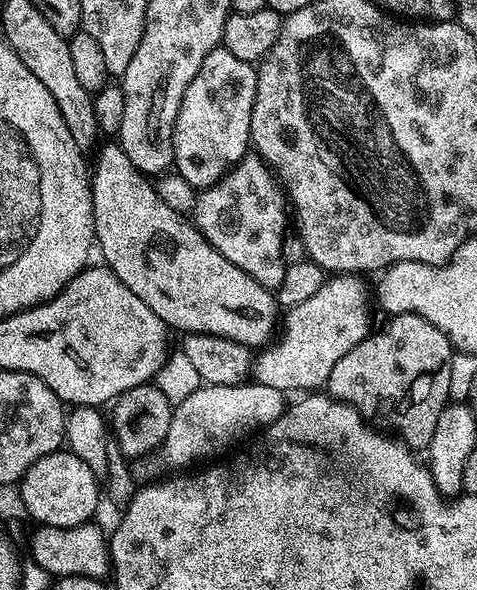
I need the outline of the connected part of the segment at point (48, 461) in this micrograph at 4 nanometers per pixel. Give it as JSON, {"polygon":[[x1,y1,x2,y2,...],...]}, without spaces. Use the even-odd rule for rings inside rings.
{"polygon":[[70,451,51,453,34,463,18,483,20,489,20,501,24,509,33,517,33,522,50,527,78,527,89,524,96,513,96,508,102,503,102,485,98,480,98,474,90,471,78,455]]}

